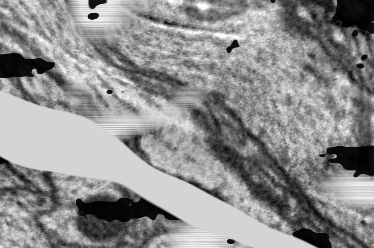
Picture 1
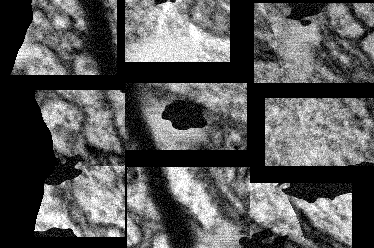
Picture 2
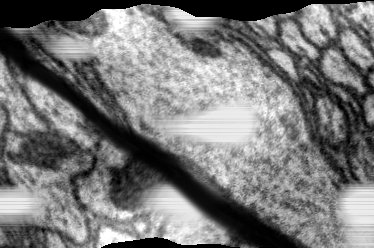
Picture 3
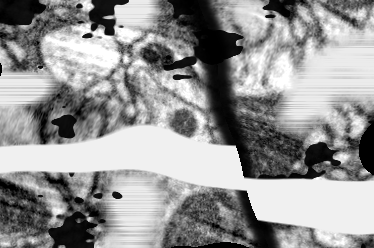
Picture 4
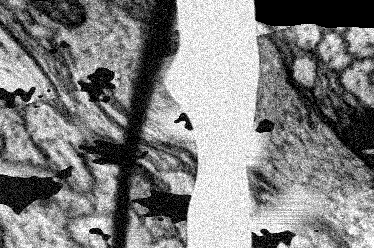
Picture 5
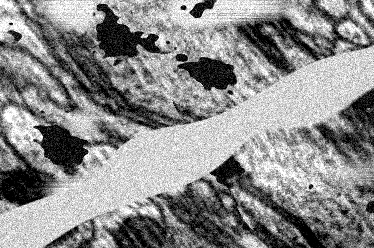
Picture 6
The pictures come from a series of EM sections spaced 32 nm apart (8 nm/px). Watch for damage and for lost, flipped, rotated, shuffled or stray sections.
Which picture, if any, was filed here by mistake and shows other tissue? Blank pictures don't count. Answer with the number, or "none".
4

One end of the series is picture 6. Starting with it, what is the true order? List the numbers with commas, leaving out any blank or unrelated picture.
6, 3, 5, 2, 1

